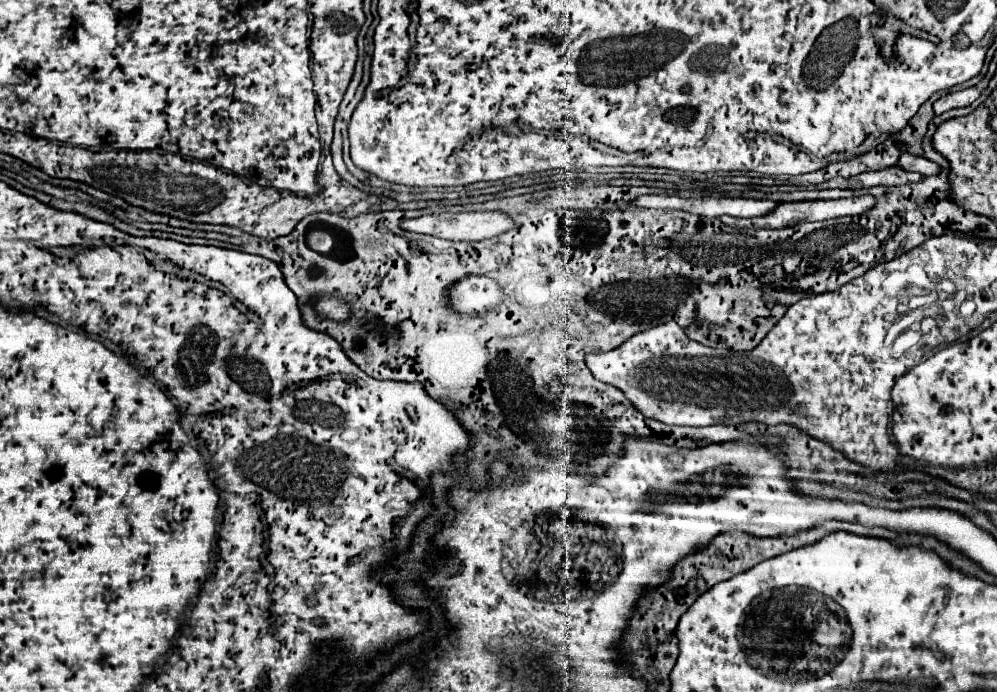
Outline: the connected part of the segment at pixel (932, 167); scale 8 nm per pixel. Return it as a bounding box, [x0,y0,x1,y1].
[899,154,941,176]

